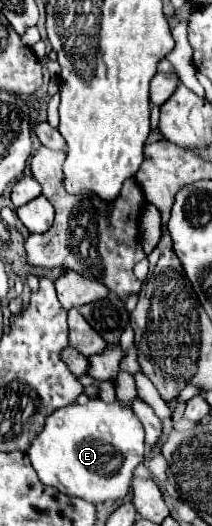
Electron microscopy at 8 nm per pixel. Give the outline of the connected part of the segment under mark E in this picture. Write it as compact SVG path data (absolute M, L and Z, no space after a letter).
M120 370L115 389L114 404L90 400L84 406L70 404L50 414L44 430L28 448L28 458L46 486L94 504L120 500L128 494L132 472L144 460L144 430L126 406L136 396L132 376Z

